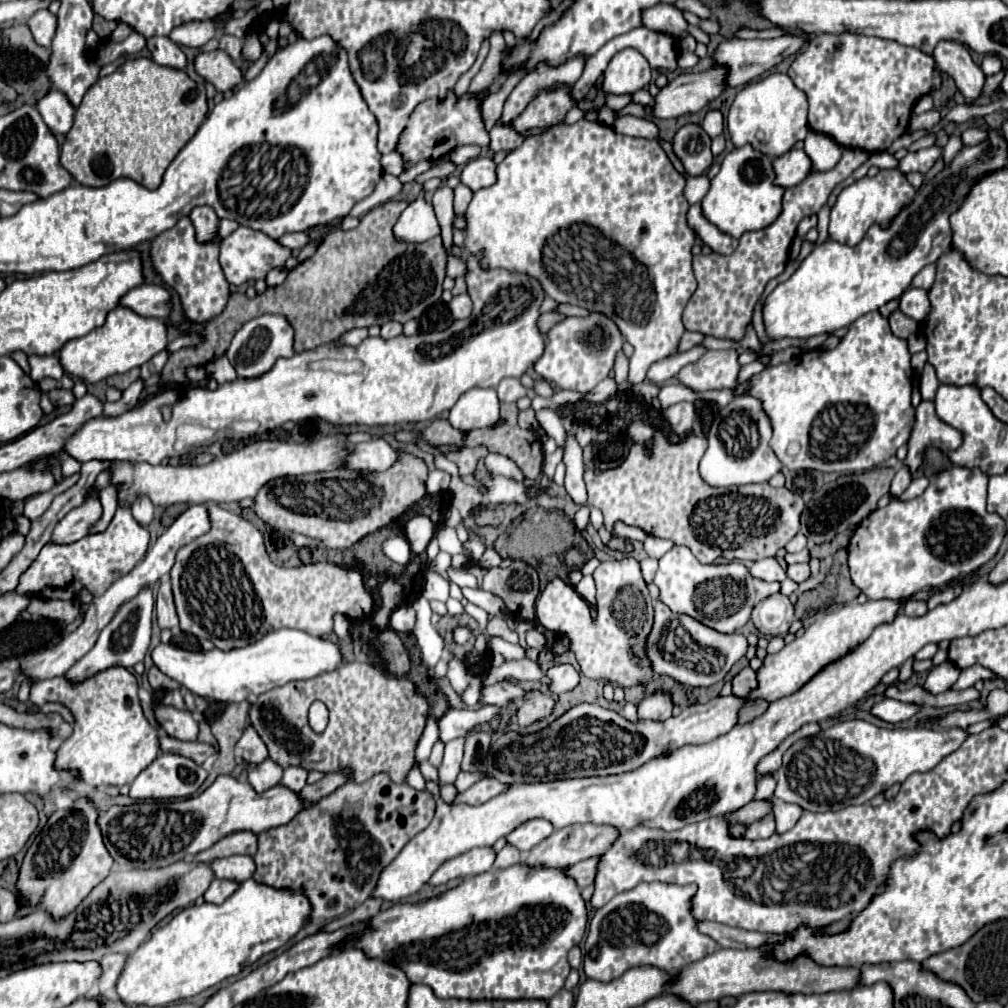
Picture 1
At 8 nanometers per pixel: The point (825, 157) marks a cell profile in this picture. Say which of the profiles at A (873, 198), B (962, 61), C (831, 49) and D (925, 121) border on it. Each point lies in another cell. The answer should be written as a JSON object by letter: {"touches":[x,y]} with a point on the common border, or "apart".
{"A":"apart","B":"apart","C":{"touches":[829,137]},"D":"apart"}

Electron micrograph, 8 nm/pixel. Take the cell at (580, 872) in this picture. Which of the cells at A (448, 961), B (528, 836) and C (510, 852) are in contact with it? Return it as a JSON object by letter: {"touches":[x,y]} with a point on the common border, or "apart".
{"A":{"touches":[573,879]},"B":"apart","C":"apart"}

